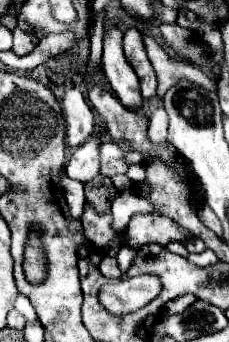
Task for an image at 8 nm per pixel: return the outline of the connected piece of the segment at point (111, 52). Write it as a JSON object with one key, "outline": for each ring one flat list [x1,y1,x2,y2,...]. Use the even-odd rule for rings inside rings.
{"outline":[[116,24,108,26,108,32,104,36,104,58,102,58,102,70,108,78,112,90,124,102,126,108,136,108,142,104,138,76,124,58,122,52,122,30]]}

